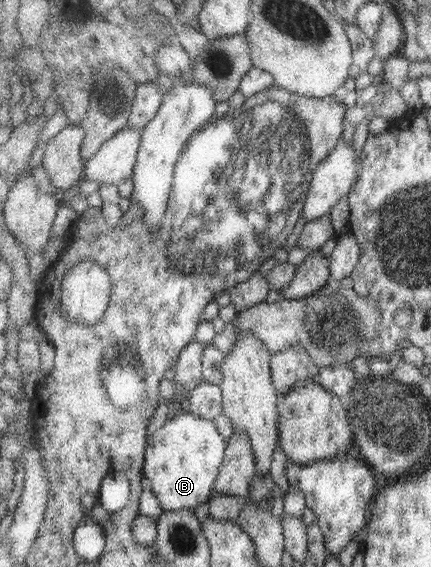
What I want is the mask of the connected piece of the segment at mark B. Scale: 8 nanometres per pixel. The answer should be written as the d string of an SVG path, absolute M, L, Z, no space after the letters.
M185 414L167 423L147 438L143 473L166 511L198 508L208 503L219 478L227 450L226 438L212 419Z

